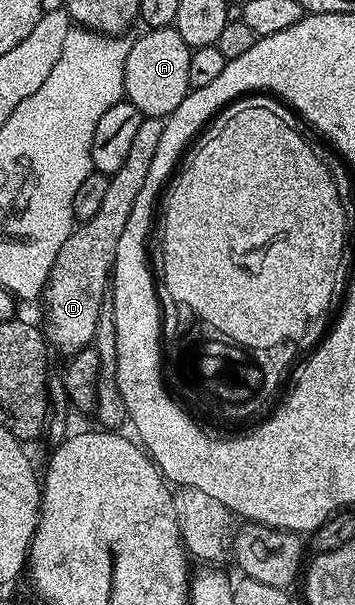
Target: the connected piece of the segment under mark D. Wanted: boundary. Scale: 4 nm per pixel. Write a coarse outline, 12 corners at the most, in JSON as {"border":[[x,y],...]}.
{"border":[[144,117],[97,215],[43,288],[46,340],[94,342],[117,239],[145,187],[162,117]]}

